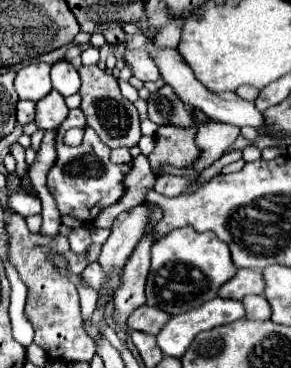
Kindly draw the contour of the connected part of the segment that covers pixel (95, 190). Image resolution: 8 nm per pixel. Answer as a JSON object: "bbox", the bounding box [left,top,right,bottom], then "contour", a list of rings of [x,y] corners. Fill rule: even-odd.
{"bbox":[48,109,130,223],"contour":[[[72,109],[66,117],[66,131],[60,129],[60,155],[56,159],[56,165],[48,173],[48,191],[58,203],[58,211],[62,215],[74,215],[82,219],[84,223],[92,223],[98,213],[116,203],[124,193],[124,177],[130,171],[130,165],[114,165],[110,161],[110,147],[100,141],[96,131],[86,125],[86,117],[80,109]],[[70,127],[82,127],[86,131],[82,145],[68,147],[64,143],[64,133]]]}

